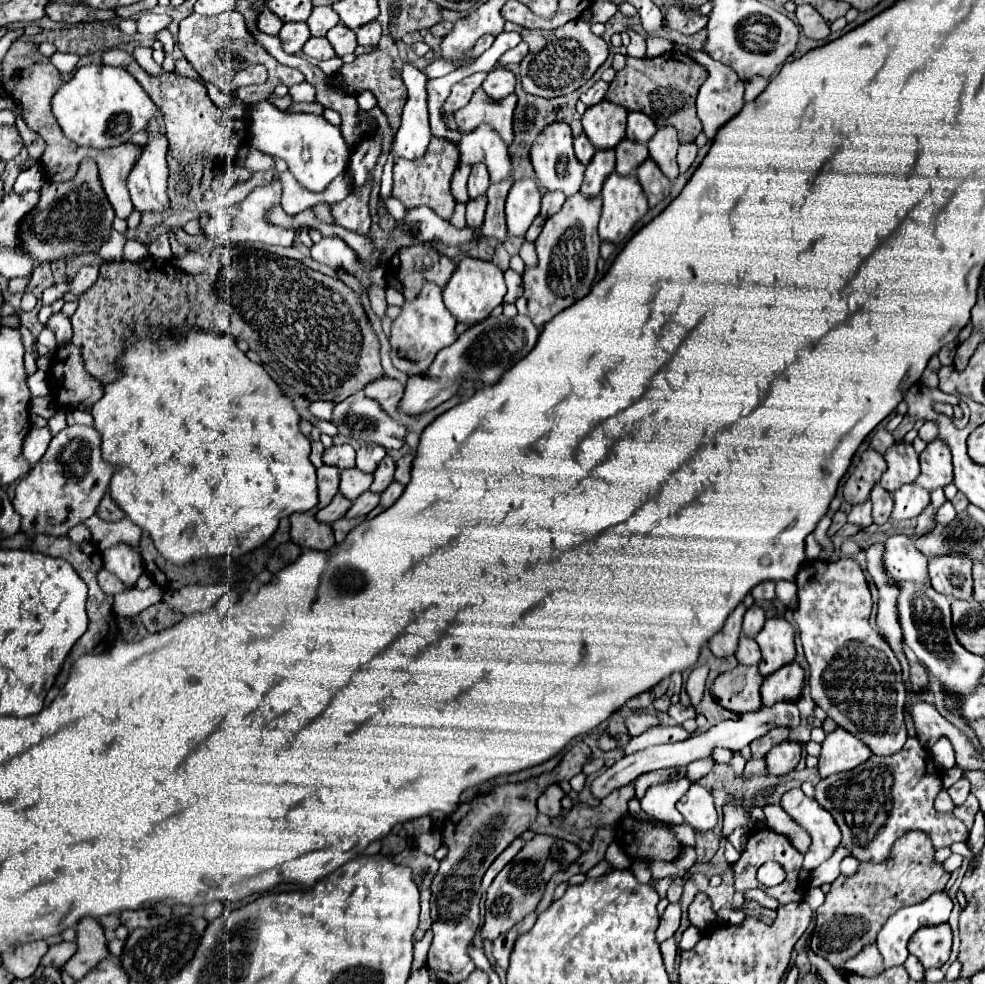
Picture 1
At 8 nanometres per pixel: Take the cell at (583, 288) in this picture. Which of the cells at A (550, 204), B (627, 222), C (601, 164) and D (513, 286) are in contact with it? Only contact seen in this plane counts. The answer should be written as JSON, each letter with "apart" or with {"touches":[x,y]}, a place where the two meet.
{"A":{"touches":[557,211]},"B":{"touches":[599,219]},"C":{"touches":[588,196]},"D":{"touches":[522,288]}}

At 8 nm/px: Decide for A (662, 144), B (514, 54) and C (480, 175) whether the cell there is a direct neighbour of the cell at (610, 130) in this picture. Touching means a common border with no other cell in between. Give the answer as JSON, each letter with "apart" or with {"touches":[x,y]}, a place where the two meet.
{"A":"apart","B":"apart","C":"apart"}

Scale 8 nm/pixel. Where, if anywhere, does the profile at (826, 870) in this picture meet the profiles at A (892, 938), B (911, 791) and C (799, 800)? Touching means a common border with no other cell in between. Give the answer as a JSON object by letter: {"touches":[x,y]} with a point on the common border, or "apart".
{"A":"apart","B":{"touches":[847,848]},"C":{"touches":[824,860]}}

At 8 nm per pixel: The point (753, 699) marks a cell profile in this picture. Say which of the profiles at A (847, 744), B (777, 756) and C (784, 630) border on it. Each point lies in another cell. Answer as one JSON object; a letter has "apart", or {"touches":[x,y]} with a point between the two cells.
{"A":"apart","B":"apart","C":{"touches":[759,671]}}

